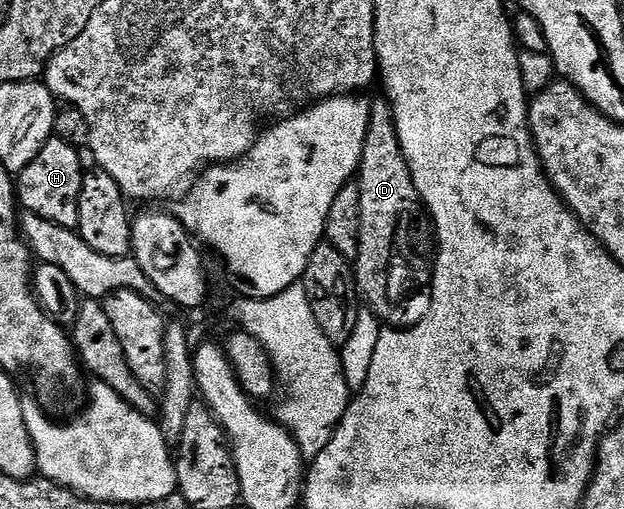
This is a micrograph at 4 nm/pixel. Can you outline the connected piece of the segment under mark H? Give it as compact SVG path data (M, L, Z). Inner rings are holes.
M51 138L42 145L38 157L18 173L16 194L18 203L27 214L46 217L63 227L73 229L80 226L80 194L86 172L79 164L79 153L72 144Z

